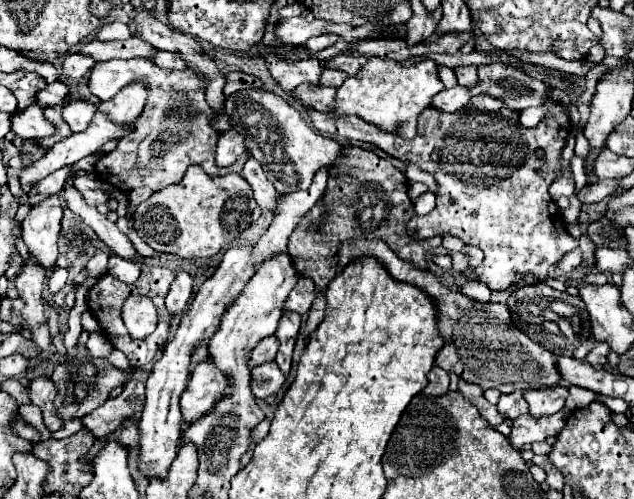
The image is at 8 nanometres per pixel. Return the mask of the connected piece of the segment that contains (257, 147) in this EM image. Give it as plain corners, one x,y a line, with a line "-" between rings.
252,87
228,95
224,113
230,119
230,129
238,131
244,137
244,143
250,149
252,157
262,163
268,181
272,181
278,193
292,193
310,187
314,173
320,167
330,169
340,155
338,141
308,127
308,123
290,103
268,89

